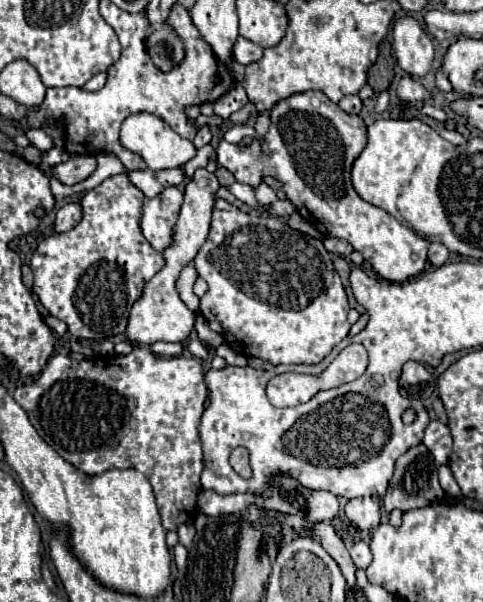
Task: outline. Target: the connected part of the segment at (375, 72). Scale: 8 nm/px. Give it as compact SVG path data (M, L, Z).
M384 41L384 43L380 45L378 61L376 61L376 63L370 67L370 71L368 71L368 85L370 85L376 93L388 89L388 87L390 87L390 81L392 81L392 77L394 77L394 69L392 69L390 63L388 63L390 53L392 53L392 51L390 51L390 43Z

